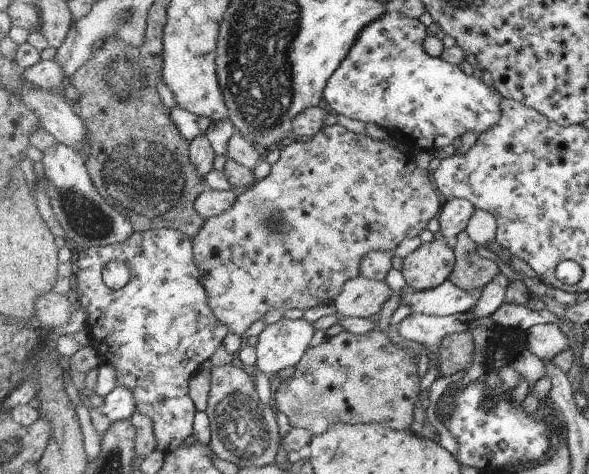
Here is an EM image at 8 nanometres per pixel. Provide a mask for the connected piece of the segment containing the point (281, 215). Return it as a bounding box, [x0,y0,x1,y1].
[194,124,441,339]

